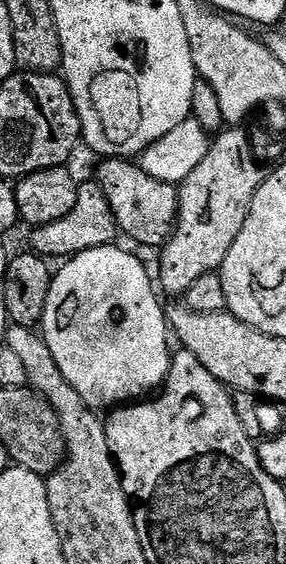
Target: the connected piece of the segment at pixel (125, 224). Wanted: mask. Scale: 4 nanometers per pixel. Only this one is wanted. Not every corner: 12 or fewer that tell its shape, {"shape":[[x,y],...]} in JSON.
{"shape":[[105,158],[95,183],[117,227],[160,249],[179,219],[179,192],[129,158]]}

